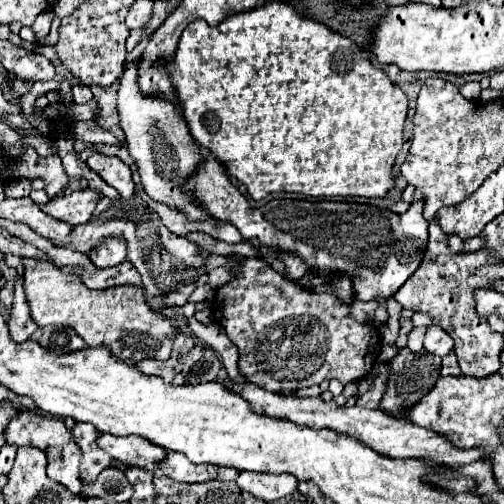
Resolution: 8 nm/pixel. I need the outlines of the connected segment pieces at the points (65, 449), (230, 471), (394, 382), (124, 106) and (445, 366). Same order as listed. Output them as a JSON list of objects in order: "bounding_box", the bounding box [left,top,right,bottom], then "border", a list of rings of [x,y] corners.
[{"bounding_box":[6,410,82,494],"border":[[[20,410],[6,426],[6,444],[12,446],[36,446],[42,448],[48,456],[48,476],[66,486],[70,492],[80,494],[82,488],[82,480],[80,480],[80,458],[82,458],[82,450],[76,446],[70,430],[64,426],[62,418],[54,418],[54,416],[44,416],[40,412],[30,412],[30,410]]]},{"bounding_box":[162,452,238,484],"border":[[[176,452],[166,454],[166,468],[162,468],[162,474],[176,482],[186,482],[186,484],[238,478],[238,470],[234,470],[234,468],[218,468],[218,466],[202,468],[202,464],[192,464],[182,454],[176,454]]]},{"bounding_box":[380,348,438,416],"border":[[[404,348],[390,362],[390,368],[390,384],[380,400],[380,410],[392,416],[396,416],[396,406],[412,406],[412,402],[430,392],[438,380],[438,356],[426,350],[412,352],[410,348]]]},{"bounding_box":[118,60,210,220],"border":[[[138,60],[128,64],[128,68],[122,74],[120,90],[118,90],[118,114],[120,114],[120,126],[126,134],[126,146],[130,156],[136,160],[136,166],[140,168],[140,180],[144,186],[144,192],[166,206],[178,208],[184,212],[190,220],[208,220],[210,216],[194,202],[190,196],[186,196],[180,188],[188,180],[188,176],[198,168],[200,160],[204,158],[200,154],[200,146],[194,142],[194,138],[188,132],[188,126],[182,118],[180,104],[172,104],[162,100],[160,96],[144,96],[138,88]]]},{"bounding_box":[442,352,460,376],"border":[[[450,352],[444,356],[444,362],[442,362],[442,376],[460,376],[460,366],[458,366],[458,360],[456,360],[456,354]]]}]

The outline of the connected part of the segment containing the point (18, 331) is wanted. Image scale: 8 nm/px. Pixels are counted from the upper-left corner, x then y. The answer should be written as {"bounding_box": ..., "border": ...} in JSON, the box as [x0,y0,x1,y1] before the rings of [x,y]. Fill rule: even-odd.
{"bounding_box":[10,258,38,342],"border":[[[22,258],[18,262],[14,260],[12,266],[18,270],[18,280],[16,280],[16,290],[14,290],[14,302],[10,310],[10,336],[14,342],[24,342],[30,338],[30,334],[38,328],[30,316],[30,306],[26,304],[26,294],[22,290]]]}

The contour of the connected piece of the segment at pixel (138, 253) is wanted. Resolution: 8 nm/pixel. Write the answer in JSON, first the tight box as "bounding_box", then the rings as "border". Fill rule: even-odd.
{"bounding_box":[74,196,206,298],"border":[[[132,196],[132,198],[102,198],[90,218],[90,222],[86,226],[78,226],[74,228],[74,240],[78,242],[78,250],[86,252],[90,250],[96,242],[108,238],[108,236],[120,236],[128,242],[128,256],[126,260],[140,272],[142,276],[142,282],[144,282],[144,292],[148,298],[160,298],[160,296],[166,296],[170,294],[174,288],[182,286],[182,284],[190,284],[194,282],[200,272],[196,272],[198,268],[202,268],[206,264],[206,256],[200,254],[200,248],[190,242],[188,238],[182,238],[182,236],[176,236],[174,232],[170,232],[158,218],[158,214],[140,198],[140,196]]]}

